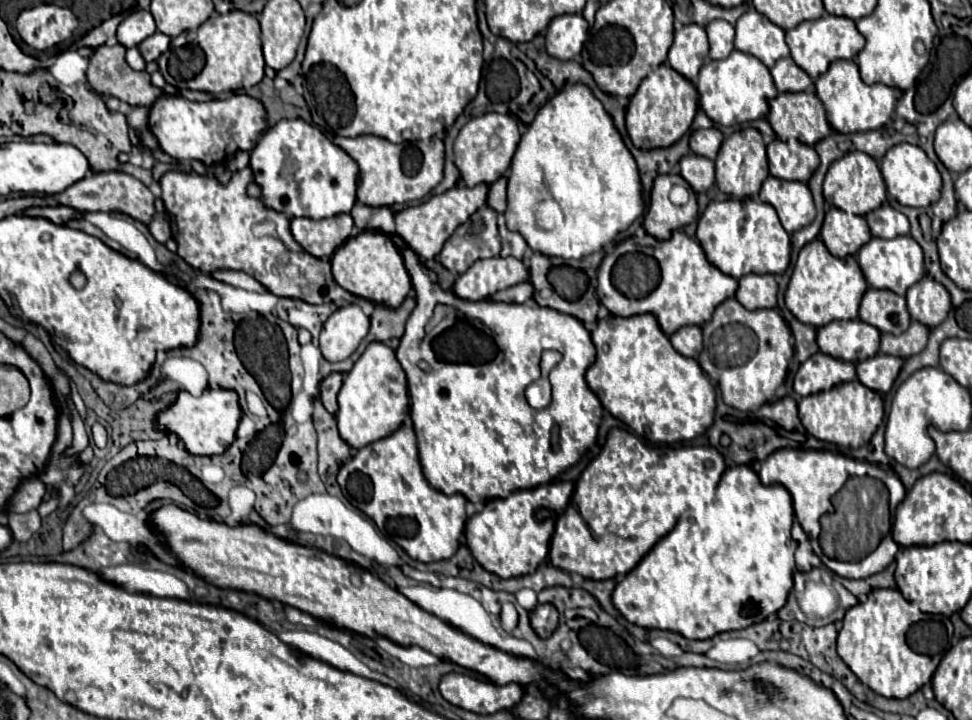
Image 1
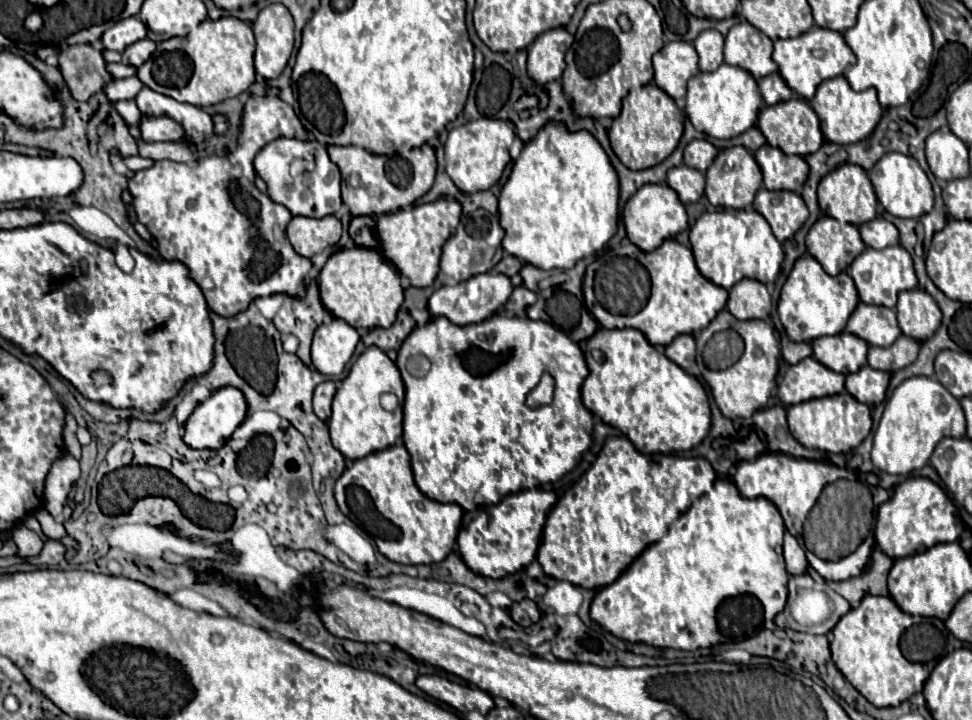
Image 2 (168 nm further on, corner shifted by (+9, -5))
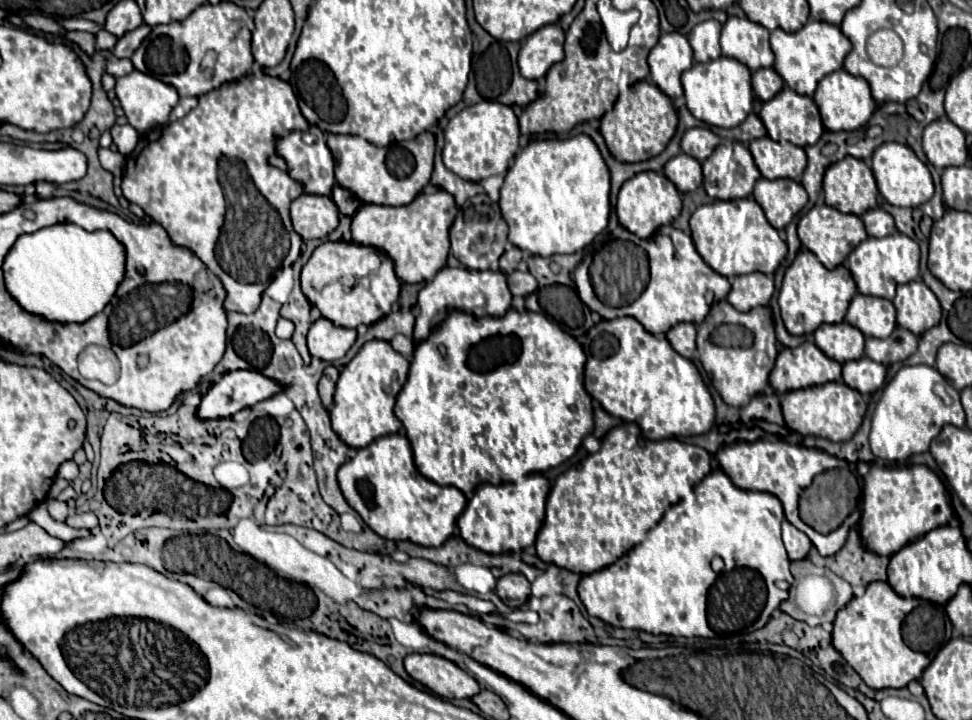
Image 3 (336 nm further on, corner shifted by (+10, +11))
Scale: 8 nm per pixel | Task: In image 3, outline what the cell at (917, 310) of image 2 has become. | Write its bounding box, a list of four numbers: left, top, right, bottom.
[892,280,942,336]

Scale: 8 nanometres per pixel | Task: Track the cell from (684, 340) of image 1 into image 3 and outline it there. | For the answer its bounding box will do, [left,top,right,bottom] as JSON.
[666,322,696,358]

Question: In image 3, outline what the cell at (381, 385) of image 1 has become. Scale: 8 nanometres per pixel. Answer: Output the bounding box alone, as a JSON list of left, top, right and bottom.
[330,340,410,448]

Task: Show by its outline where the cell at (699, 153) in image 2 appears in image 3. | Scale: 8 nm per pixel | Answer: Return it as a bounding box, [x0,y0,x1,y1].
[682,128,720,162]

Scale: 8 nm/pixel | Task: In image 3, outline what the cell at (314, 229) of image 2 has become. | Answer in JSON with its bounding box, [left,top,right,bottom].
[292,194,338,238]

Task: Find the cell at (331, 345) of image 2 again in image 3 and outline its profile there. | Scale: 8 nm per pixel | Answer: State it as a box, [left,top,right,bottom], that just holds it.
[308,318,356,362]

